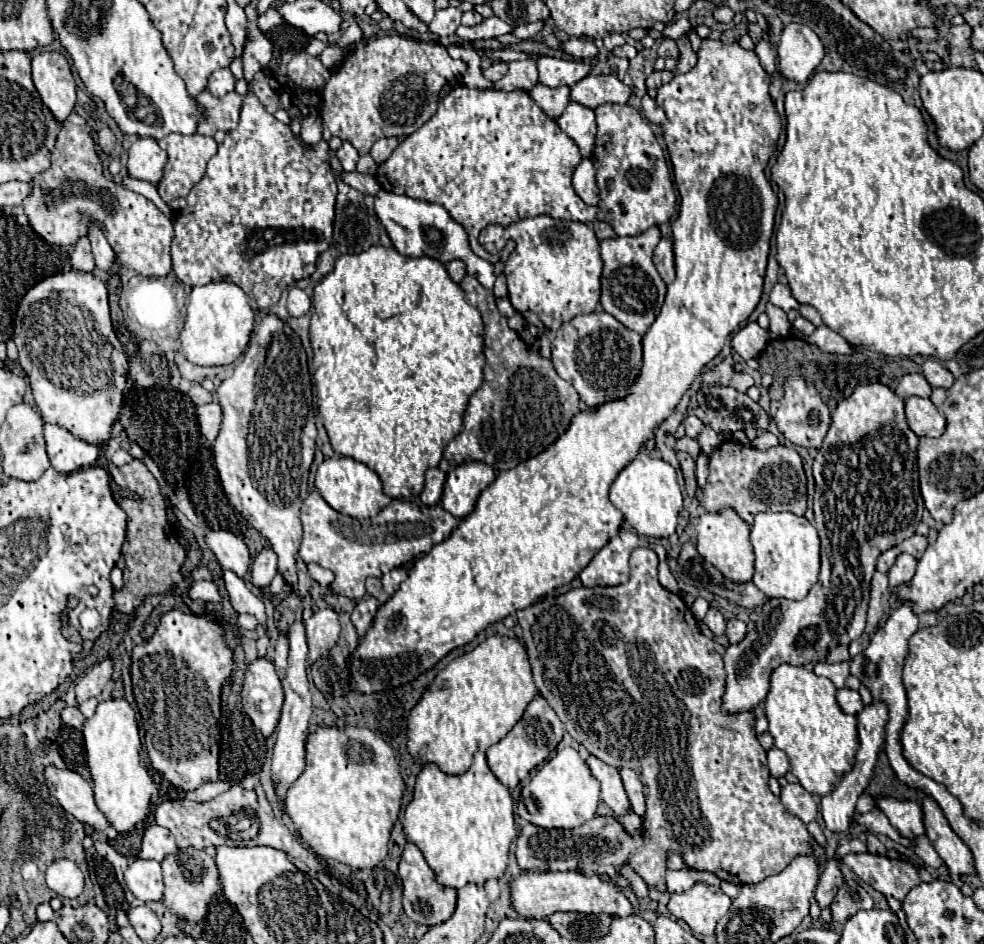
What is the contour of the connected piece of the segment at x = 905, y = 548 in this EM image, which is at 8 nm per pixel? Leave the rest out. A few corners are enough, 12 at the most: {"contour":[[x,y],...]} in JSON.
{"contour":[[913,534],[899,544],[901,552],[917,560],[927,548],[927,538]]}

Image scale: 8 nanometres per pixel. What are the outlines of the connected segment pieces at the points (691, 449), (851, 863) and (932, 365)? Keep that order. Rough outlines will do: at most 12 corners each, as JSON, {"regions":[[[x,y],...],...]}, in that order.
{"regions":[[[689,436],[679,438],[675,442],[675,450],[699,456],[697,440]],[[847,854],[843,862],[883,896],[921,884],[905,860]],[[925,360],[923,376],[933,388],[951,388],[953,374],[937,360]]]}

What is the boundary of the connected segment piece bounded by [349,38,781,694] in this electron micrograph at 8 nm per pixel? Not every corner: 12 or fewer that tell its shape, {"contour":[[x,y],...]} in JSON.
{"contour":[[755,52],[657,90],[677,278],[629,396],[501,470],[349,660],[411,682],[565,586],[609,486],[763,292],[781,134]]}

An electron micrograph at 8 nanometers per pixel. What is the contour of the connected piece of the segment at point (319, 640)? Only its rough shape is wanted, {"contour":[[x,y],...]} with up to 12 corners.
{"contour":[[333,608],[305,620],[309,660],[337,644],[339,616]]}

